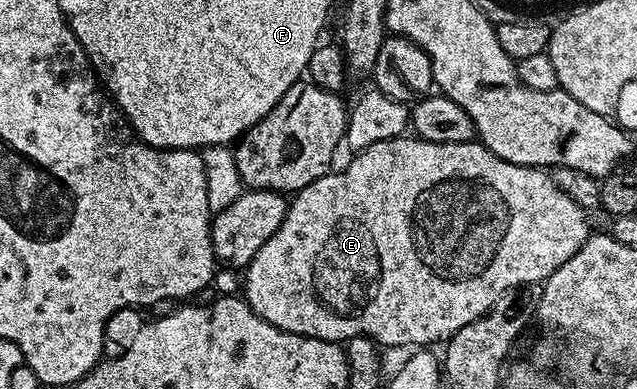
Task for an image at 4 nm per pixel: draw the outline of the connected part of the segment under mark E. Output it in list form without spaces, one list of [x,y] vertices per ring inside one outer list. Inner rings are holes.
[[[401,136],[380,140],[351,158],[351,162],[339,174],[328,173],[289,199],[280,228],[268,236],[268,244],[264,244],[264,248],[260,248],[260,252],[256,252],[256,256],[252,256],[244,268],[244,301],[256,316],[276,328],[339,344],[352,338],[370,338],[382,348],[430,348],[435,345],[433,342],[445,343],[453,334],[460,332],[464,324],[472,324],[484,316],[494,307],[498,298],[523,286],[545,282],[556,268],[560,268],[560,264],[564,264],[564,260],[576,256],[578,249],[592,233],[592,227],[586,223],[587,211],[578,206],[572,196],[566,196],[560,188],[556,188],[553,177],[545,169],[512,164],[496,156],[477,140],[440,144],[417,136]]]

